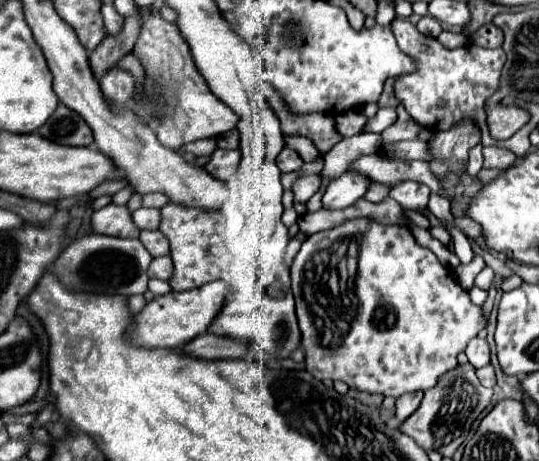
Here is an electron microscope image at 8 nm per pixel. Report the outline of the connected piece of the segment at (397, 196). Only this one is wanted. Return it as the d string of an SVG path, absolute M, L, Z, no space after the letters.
M403 181L391 187L389 193L401 207L409 209L425 209L429 201L429 187L417 181Z

